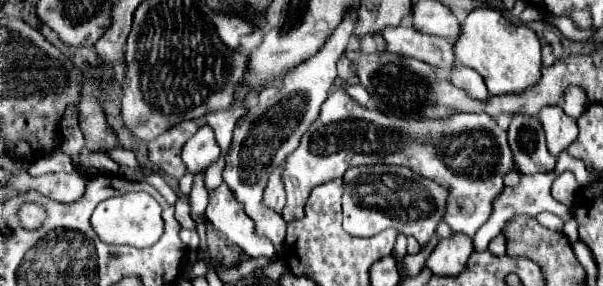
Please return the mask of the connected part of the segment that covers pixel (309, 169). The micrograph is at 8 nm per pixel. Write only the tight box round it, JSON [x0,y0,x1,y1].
[281,89,513,237]

